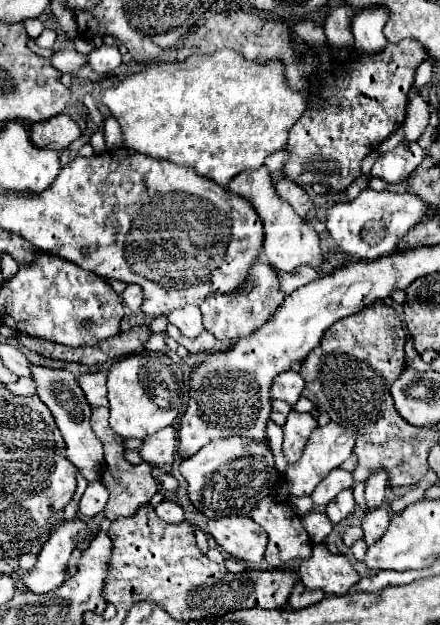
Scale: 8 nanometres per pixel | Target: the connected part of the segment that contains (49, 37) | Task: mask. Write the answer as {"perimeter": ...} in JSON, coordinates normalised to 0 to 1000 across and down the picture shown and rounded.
{"perimeter":[[[100,45],[100,51],[82,61],[82,70],[95,74],[95,77],[118,77],[123,67],[127,67],[127,61],[132,61],[132,54],[118,45]]]}

